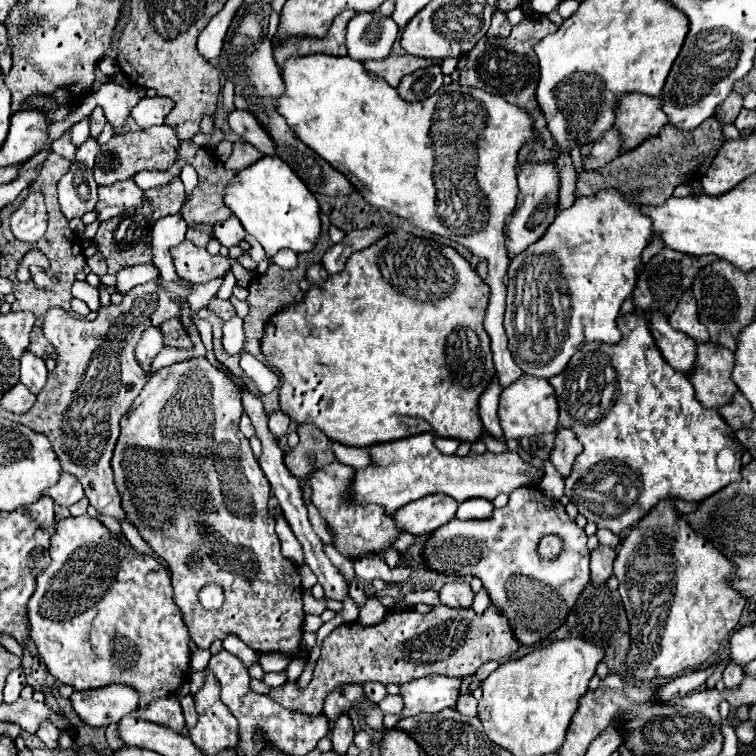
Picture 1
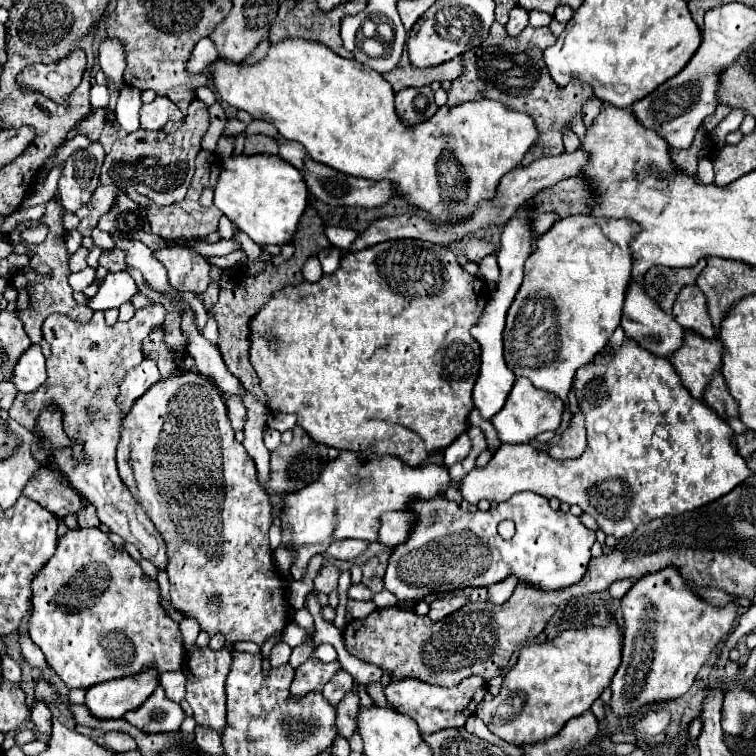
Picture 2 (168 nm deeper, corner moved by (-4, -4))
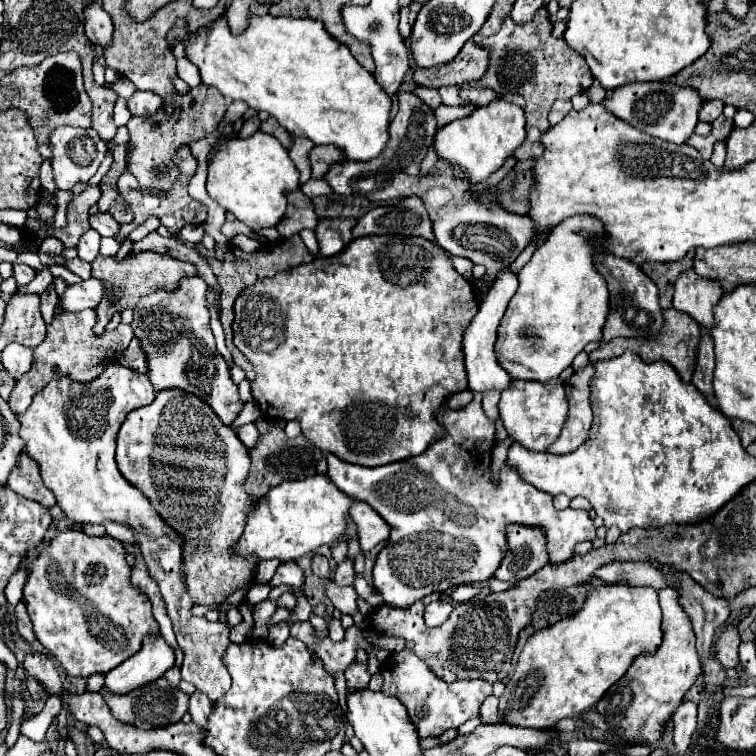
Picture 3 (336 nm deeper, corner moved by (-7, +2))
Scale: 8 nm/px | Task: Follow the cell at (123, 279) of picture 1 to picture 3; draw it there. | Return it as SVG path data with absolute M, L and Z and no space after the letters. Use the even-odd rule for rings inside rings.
M89 278L79 284L67 286L67 290L59 296L59 304L63 312L79 312L87 308L97 308L103 294L105 294L103 282Z

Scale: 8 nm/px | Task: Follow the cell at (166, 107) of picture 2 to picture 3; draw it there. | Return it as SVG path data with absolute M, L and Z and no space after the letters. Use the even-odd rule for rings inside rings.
M135 90L133 96L127 100L127 108L131 110L133 116L143 116L143 114L151 114L155 110L159 110L161 106L161 96L155 92L141 92Z

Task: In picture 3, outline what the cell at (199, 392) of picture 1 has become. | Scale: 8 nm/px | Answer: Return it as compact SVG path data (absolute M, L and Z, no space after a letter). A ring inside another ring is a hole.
M163 390L149 406L133 410L117 436L117 466L125 480L149 498L159 516L187 538L191 556L183 554L183 566L187 566L187 590L195 604L219 604L237 588L251 584L253 570L257 568L255 558L233 558L231 554L231 546L243 532L247 506L255 502L243 488L249 472L247 448L229 426L219 422L219 416L203 400L181 390Z

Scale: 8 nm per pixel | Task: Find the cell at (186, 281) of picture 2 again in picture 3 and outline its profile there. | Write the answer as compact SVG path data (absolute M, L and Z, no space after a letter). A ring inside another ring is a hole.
M139 252L137 256L131 256L127 254L125 260L115 260L115 256L97 256L93 262L91 262L91 276L93 278L99 278L101 282L105 283L106 289L108 290L108 296L110 290L120 289L123 290L123 298L119 302L109 303L108 296L103 297L98 307L95 309L97 313L97 322L93 331L96 335L101 335L105 326L110 322L113 315L131 306L135 306L135 300L141 298L143 294L151 292L151 290L157 290L157 288L163 288L163 290L175 290L175 286L179 284L179 280L183 276L197 276L197 268L189 262L181 262L181 260L175 260L167 254L157 254L157 252ZM109 306L109 308L107 308ZM113 306L113 308L111 308Z

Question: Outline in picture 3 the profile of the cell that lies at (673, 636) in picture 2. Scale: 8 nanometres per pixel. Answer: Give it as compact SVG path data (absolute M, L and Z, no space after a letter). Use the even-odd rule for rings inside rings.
M661 588L659 602L663 610L663 644L651 656L639 656L627 674L607 690L607 694L595 704L595 710L605 716L605 720L613 726L613 738L605 738L603 742L611 746L633 746L633 744L657 744L663 738L665 724L671 720L673 712L681 706L685 692L695 684L701 676L701 662L695 650L695 634L691 628L691 620L685 610L679 606L679 594L675 590Z

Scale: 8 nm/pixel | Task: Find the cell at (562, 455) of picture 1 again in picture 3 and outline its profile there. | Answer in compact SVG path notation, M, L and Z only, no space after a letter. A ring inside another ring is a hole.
M589 362L583 370L575 370L565 382L569 414L563 424L559 438L547 448L551 454L569 454L585 442L591 426L591 404L589 404L589 380L595 366Z

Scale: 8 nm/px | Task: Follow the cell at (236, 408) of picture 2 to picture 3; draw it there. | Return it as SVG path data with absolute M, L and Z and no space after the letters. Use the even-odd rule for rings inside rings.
M183 278L179 282L179 288L173 292L155 290L141 296L133 306L133 320L129 326L133 328L133 334L135 338L139 338L141 348L147 356L147 376L155 392L169 388L187 390L189 394L195 394L203 402L207 402L223 424L231 426L243 410L243 402L239 400L237 386L231 380L223 356L215 348L215 340L209 328L205 294L207 284L203 282L203 278Z

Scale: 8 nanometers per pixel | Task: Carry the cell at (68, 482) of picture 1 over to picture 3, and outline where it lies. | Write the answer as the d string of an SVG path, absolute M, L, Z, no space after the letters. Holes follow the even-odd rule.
M25 452L21 454L15 470L11 470L7 478L7 488L11 488L23 498L39 502L45 508L55 506L55 496L51 494L51 490L43 486L39 478L39 466L35 466L35 462L31 462L31 458Z

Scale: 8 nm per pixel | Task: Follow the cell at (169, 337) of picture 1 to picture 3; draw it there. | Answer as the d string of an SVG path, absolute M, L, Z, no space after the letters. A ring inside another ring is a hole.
M135 338L131 340L131 344L123 350L123 354L121 354L121 358L117 360L117 364L127 366L127 368L131 368L131 370L137 370L137 372L141 372L141 374L147 372L145 354L143 354L143 350L141 350L141 346L139 346L139 340L135 340Z

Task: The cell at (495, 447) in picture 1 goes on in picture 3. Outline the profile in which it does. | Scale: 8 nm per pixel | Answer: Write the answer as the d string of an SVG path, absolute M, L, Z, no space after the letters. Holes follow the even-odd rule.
M461 390L461 392L455 392L455 394L449 394L447 400L445 400L445 406L449 408L463 408L471 402L471 392L469 390Z

